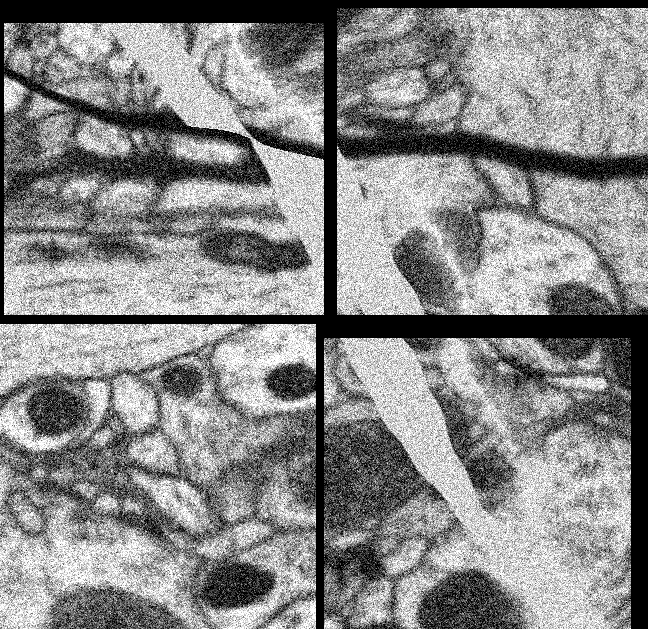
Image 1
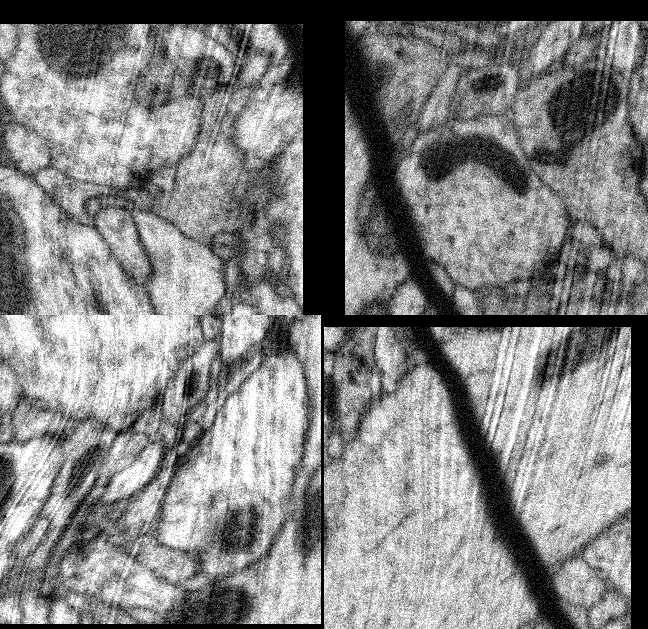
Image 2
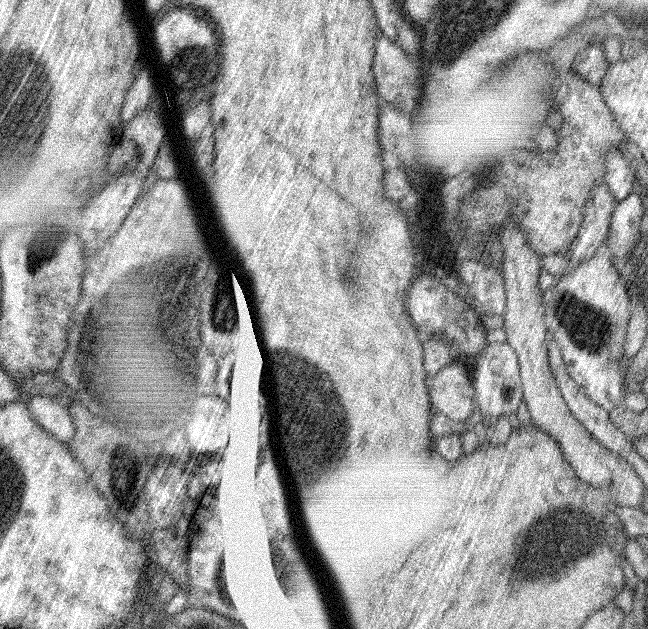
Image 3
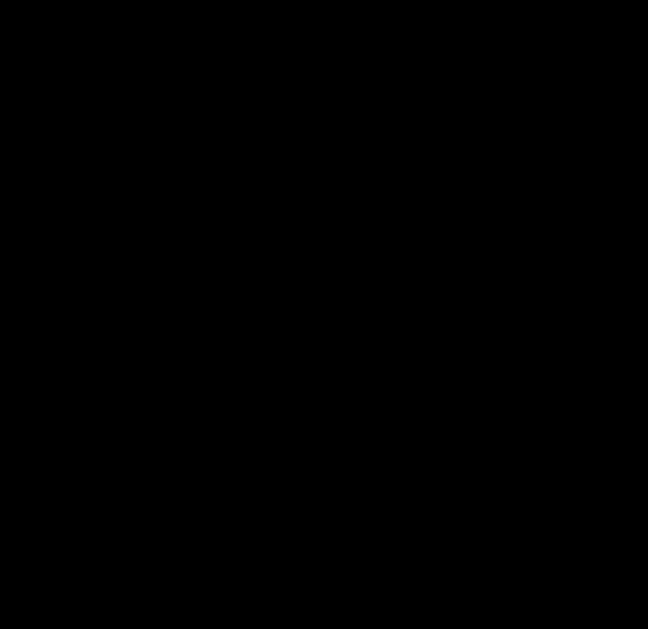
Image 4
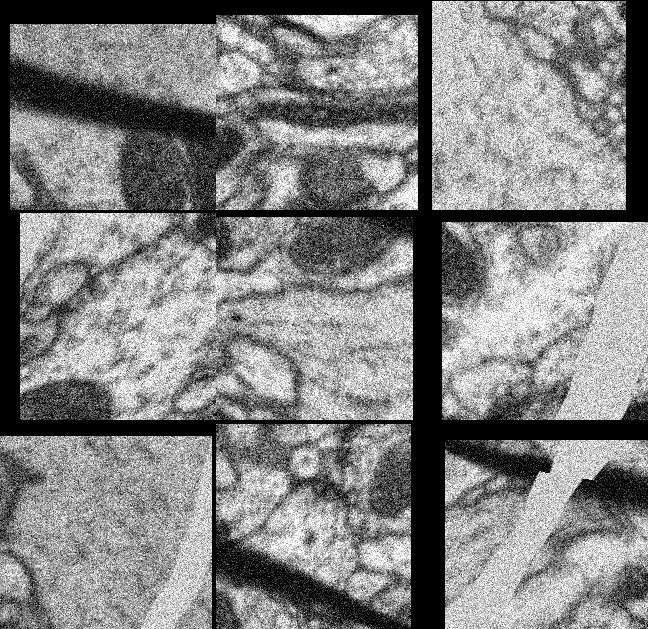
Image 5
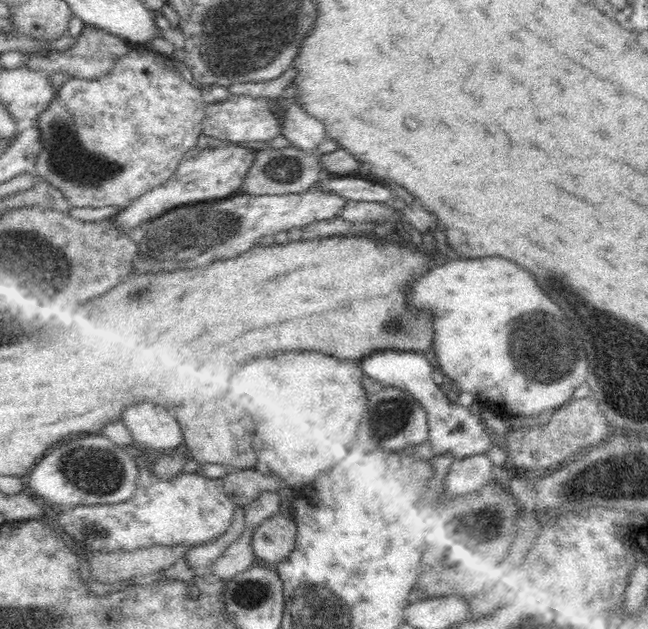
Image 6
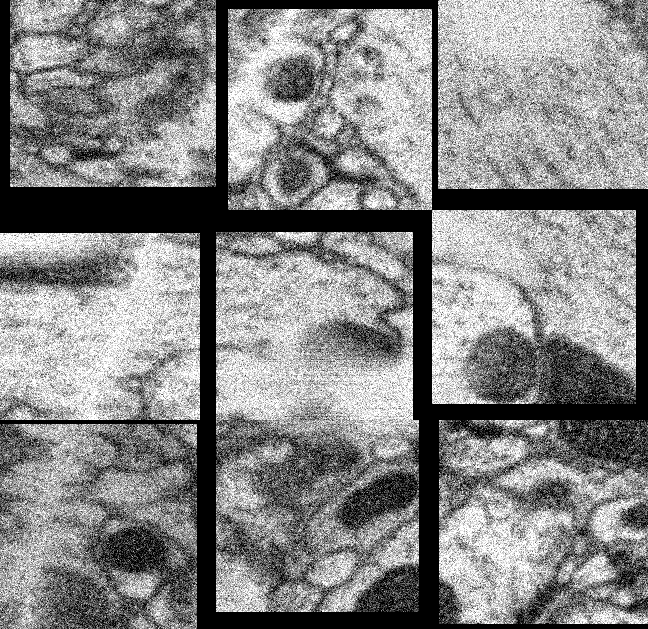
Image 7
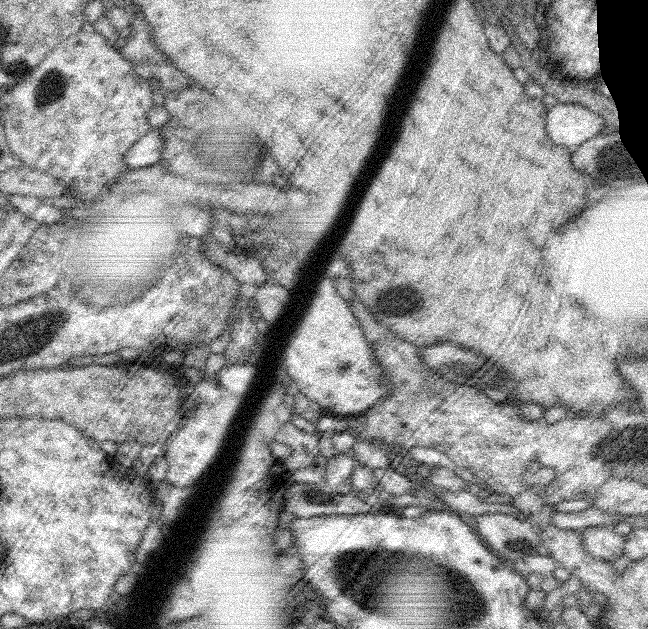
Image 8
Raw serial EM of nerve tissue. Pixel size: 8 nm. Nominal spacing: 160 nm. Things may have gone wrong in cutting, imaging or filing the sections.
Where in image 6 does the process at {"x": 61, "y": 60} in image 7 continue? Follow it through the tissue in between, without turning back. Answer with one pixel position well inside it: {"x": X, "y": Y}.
{"x": 28, "y": 93}

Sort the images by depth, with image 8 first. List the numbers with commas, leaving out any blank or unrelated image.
8, 2, 5, 6, 7, 1, 3

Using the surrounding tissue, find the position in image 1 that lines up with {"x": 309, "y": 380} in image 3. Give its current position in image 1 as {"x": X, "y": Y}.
{"x": 417, "y": 245}

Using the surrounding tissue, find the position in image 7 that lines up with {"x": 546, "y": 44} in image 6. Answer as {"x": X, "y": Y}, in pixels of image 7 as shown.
{"x": 570, "y": 54}

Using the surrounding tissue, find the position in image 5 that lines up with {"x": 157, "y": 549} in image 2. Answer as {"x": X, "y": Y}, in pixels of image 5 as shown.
{"x": 370, "y": 28}

